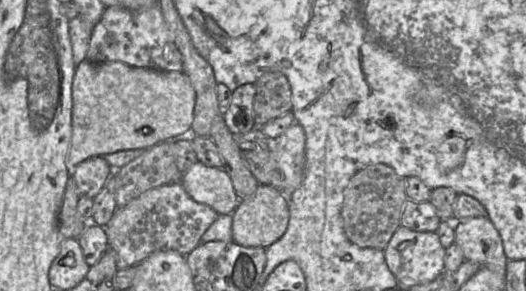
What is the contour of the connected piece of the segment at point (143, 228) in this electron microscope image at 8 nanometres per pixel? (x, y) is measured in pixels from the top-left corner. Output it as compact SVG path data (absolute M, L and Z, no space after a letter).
M181 183L165 184L142 193L127 205L117 208L106 227L109 248L116 253L117 269L138 265L157 251L173 250L184 256L199 244L206 230L217 220L218 214L208 205L194 201L185 191Z

